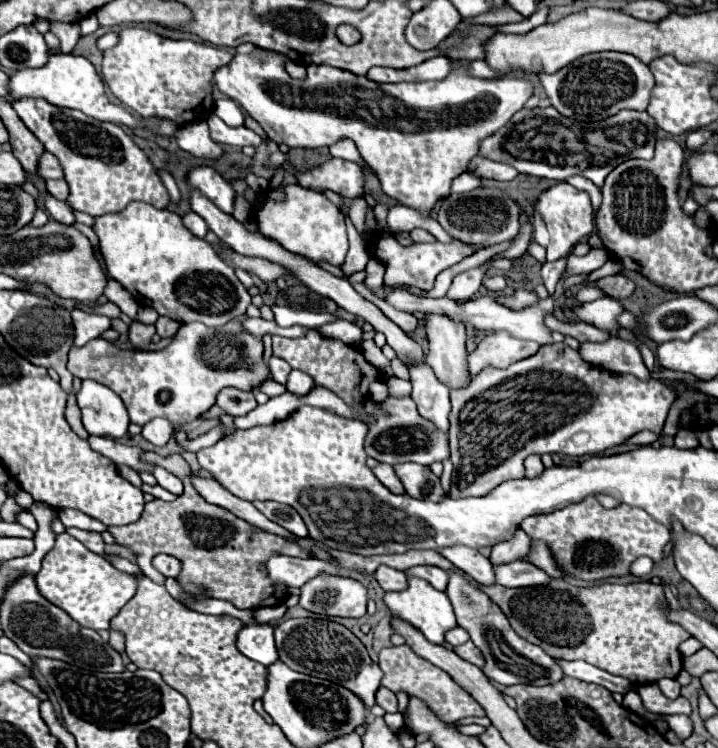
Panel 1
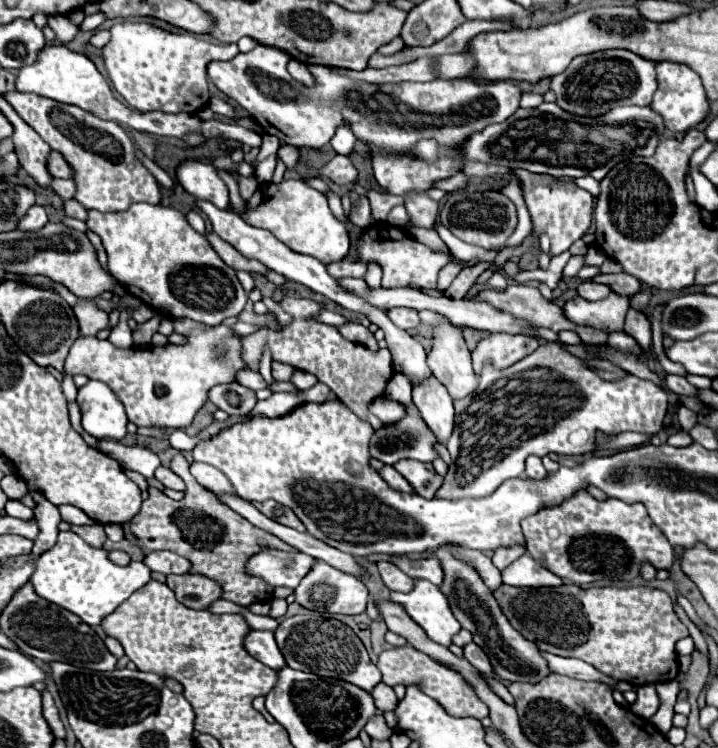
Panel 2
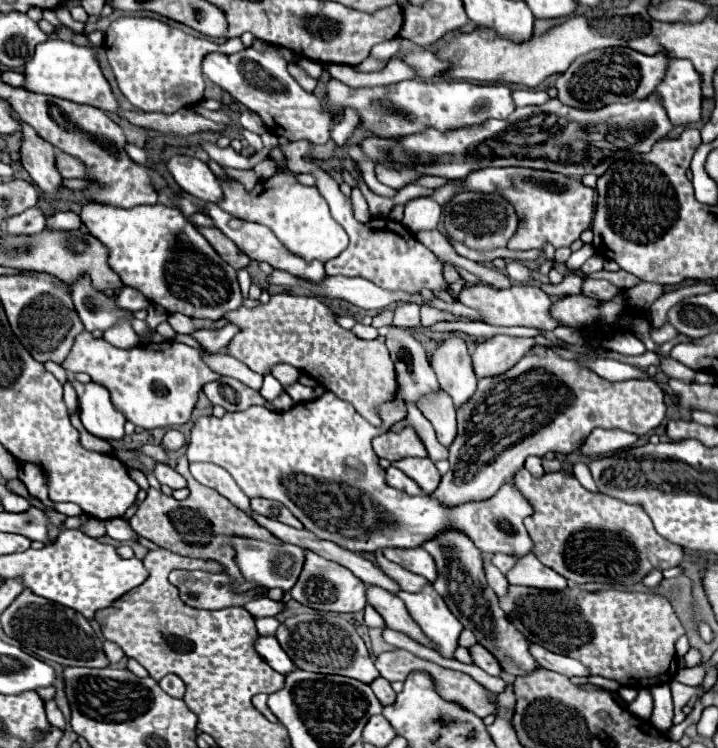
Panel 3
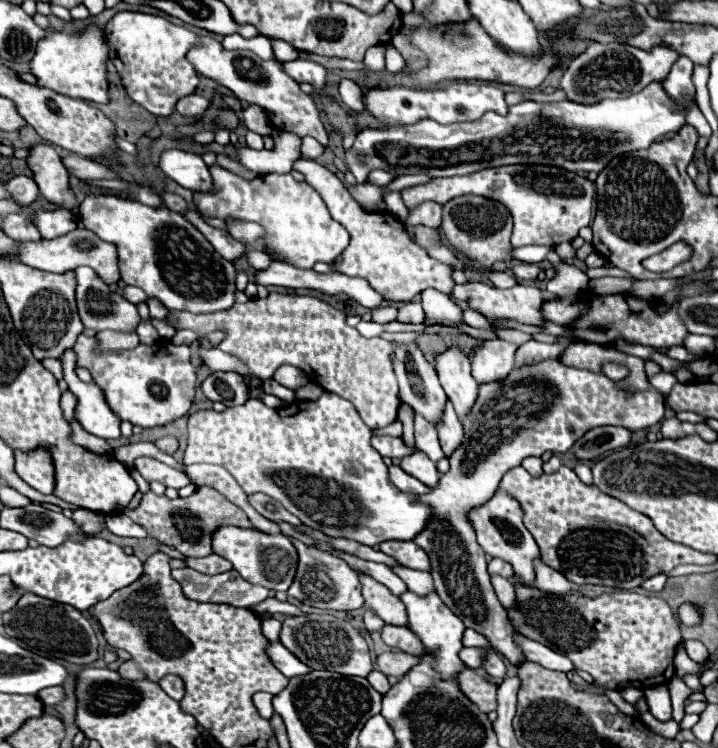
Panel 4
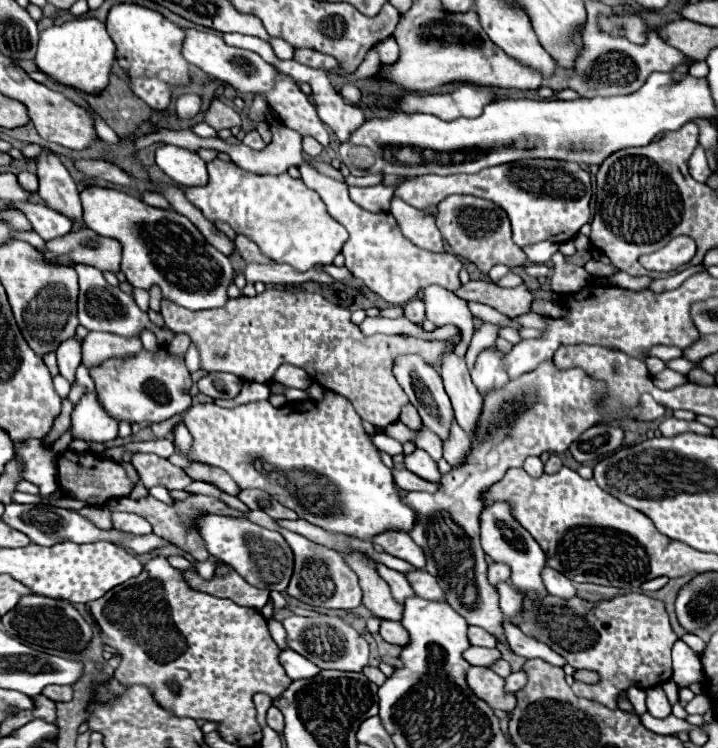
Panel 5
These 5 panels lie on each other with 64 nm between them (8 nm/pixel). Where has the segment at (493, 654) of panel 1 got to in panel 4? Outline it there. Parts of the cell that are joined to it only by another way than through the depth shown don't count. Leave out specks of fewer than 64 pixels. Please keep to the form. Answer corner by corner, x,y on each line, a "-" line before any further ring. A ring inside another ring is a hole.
558,360
524,366
510,372
502,382
484,384
480,386
472,412
462,422
466,442
450,458
448,474
440,476
432,492
416,496
418,502
432,508
432,520
428,520
424,532
420,532
414,542
430,558
436,594
468,628
482,632
492,648
514,664
522,664
524,654
512,642
514,628
490,584
484,550
476,544
476,532
472,524
468,524
468,512
488,502
496,494
502,476
514,466
520,466
528,456
542,456
548,450
566,452
582,434
596,426
640,430
664,418
664,398
654,388
634,392
630,398
624,394
626,392
610,378
568,368

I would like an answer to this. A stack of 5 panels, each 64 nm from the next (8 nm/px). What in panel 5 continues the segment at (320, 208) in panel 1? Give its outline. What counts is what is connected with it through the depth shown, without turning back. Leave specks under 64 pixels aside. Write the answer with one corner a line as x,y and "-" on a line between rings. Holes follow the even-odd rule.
220,158
208,162
208,176
208,184
186,188
186,198
194,206
198,206
210,222
226,222
236,234
244,234
246,238
250,238
260,248
260,252
270,258
270,262
288,264
296,268
296,272
306,272
314,264
332,264
332,260
348,240
348,232
344,230
344,226
338,224
338,220
334,220
326,212
322,198
312,192
302,182
302,178
292,178
286,172
278,176
260,176
238,168
234,162
224,162

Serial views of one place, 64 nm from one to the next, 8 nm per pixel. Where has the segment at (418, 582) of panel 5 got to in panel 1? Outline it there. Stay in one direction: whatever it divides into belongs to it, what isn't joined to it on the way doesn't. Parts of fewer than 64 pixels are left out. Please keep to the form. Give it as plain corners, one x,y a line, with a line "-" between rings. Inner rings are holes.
380,566
374,576
376,576
378,584
384,590
404,590
404,588
408,588
408,578
400,570
394,570
394,568
388,568
388,566

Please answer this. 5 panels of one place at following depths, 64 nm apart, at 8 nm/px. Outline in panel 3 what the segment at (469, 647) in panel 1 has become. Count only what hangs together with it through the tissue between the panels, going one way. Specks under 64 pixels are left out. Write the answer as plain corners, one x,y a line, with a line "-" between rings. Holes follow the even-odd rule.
474,644
470,648
470,654
472,654
472,660
476,666
480,666
484,672
488,672
490,676
500,676
502,670
500,670
500,662
496,660
496,656
492,656
482,644

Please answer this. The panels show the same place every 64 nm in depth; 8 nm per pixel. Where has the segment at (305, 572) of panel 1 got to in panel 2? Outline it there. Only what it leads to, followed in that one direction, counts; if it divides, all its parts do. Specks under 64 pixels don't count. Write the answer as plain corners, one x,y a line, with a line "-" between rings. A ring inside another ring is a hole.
262,548
258,554
252,554
246,562
246,572
250,576
262,578
268,586
286,586
296,588
300,580
308,574
312,566
312,556
304,552
284,552
276,548

